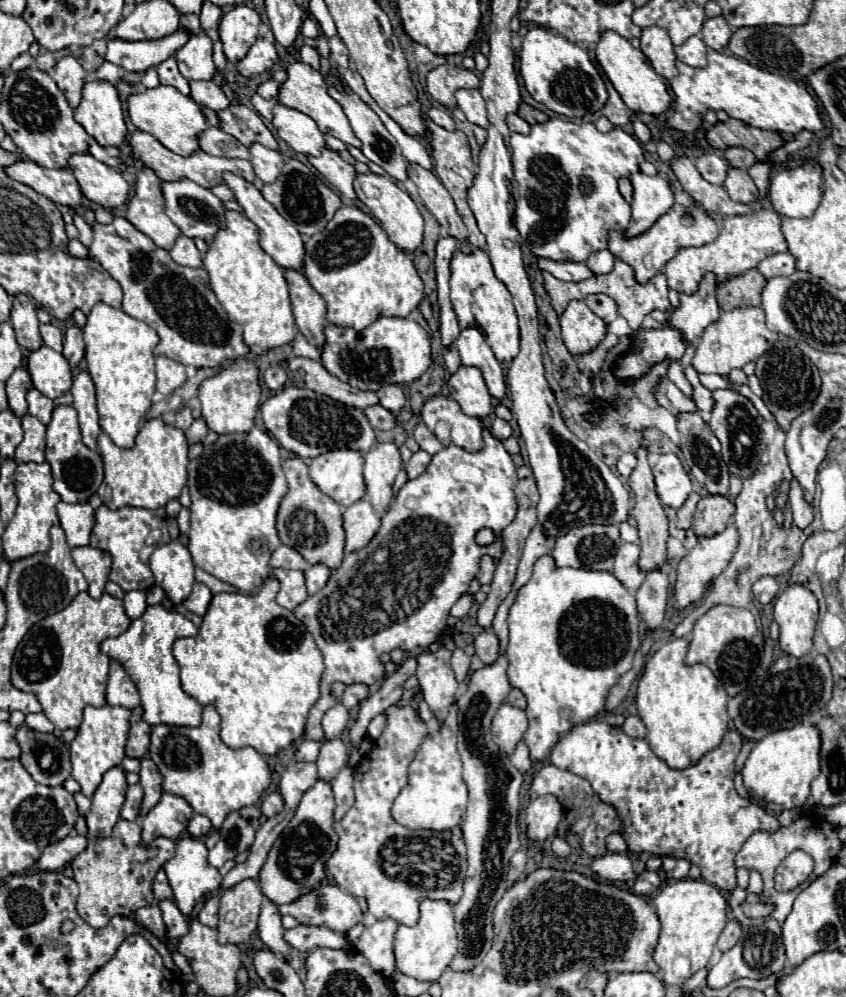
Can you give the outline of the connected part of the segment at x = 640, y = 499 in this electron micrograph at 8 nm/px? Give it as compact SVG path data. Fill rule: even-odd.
M639 446L635 454L637 454L639 462L637 462L635 470L629 476L629 488L635 494L635 508L631 512L633 512L635 520L637 520L637 530L639 530L639 546L641 546L639 566L641 566L641 570L651 572L655 568L661 568L665 564L665 560L667 560L667 556L665 556L665 544L667 544L667 538L669 538L667 516L665 516L661 500L659 500L659 496L655 492L655 478L653 478L651 466L647 462L647 448Z

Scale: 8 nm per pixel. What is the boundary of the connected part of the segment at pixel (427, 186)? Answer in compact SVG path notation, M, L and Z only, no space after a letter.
M409 164L407 174L415 182L417 192L421 196L423 204L439 220L439 224L443 226L443 230L449 236L455 236L455 238L465 240L467 238L465 224L463 224L461 216L457 214L455 204L453 204L453 198L447 192L447 188L441 184L441 180L431 170L425 170L419 164Z

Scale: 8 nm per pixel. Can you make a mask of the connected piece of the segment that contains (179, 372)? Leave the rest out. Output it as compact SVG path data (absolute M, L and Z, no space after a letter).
M157 356L155 360L155 370L157 370L157 390L161 394L171 394L175 388L179 388L185 382L185 366L169 360L165 356Z

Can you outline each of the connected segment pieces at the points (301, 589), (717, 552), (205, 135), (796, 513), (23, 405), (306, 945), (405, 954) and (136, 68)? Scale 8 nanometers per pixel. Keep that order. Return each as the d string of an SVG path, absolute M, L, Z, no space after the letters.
M277 568L273 570L273 576L279 580L281 588L277 592L277 604L287 608L287 610L295 610L301 602L305 602L305 598L309 596L305 590L305 580L303 580L303 572L299 570L283 570Z
M729 524L721 534L715 534L713 538L699 538L697 546L679 562L679 568L677 568L677 584L675 584L677 608L685 608L703 596L711 580L717 578L731 562L733 554L737 552L737 542L739 542L739 534L733 524Z
M203 130L199 134L199 148L211 156L249 158L249 150L223 130Z
M795 480L789 490L789 506L793 510L793 526L805 530L813 522L813 506L803 500L803 490Z
M17 368L13 372L13 376L7 382L7 398L9 398L9 410L13 410L13 414L17 414L17 418L27 414L27 402L25 402L25 394L33 388L31 376L25 368Z
M299 924L293 930L285 930L285 940L301 952L311 952L319 946L349 948L349 940L343 934L337 934L337 932L333 932L329 928L321 928L321 926Z
M423 900L421 916L415 926L399 926L395 934L397 970L417 980L437 980L451 958L457 954L457 932L453 920L453 906L445 900Z
M179 28L171 36L159 38L159 40L129 42L129 40L121 40L121 38L111 38L111 40L107 40L105 60L111 64L117 64L129 72L145 72L147 68L157 66L163 60L167 60L187 40L189 40L189 34L183 28Z

